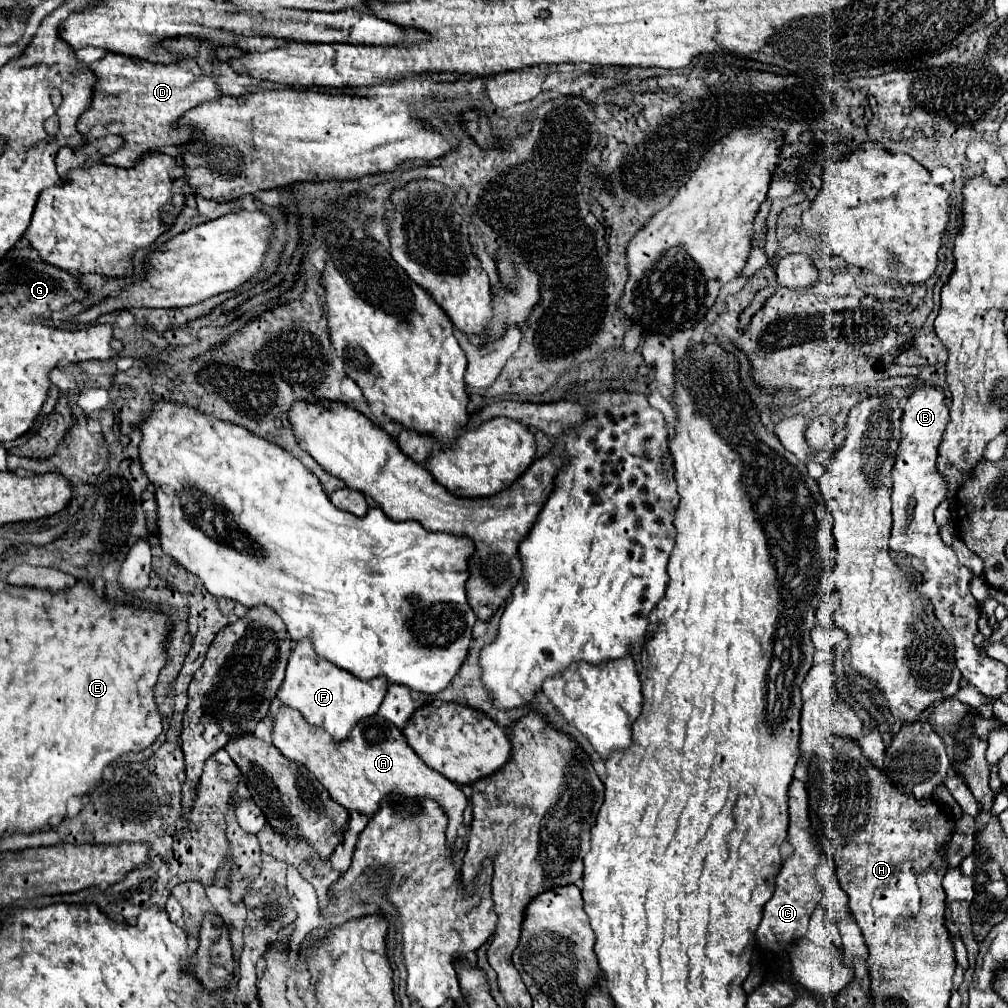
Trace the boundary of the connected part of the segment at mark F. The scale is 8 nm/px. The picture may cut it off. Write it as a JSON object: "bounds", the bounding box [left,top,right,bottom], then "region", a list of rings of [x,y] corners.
{"bounds":[278,639,388,741],"region":[[[306,639],[298,641],[290,655],[286,677],[278,691],[278,699],[288,707],[298,709],[310,725],[324,727],[336,741],[342,741],[348,737],[350,729],[360,719],[378,713],[386,689],[388,689],[386,677],[374,677],[370,681],[362,681],[346,673],[344,669],[338,669],[334,663],[318,657],[314,653],[314,645],[310,645],[310,639]]]}

